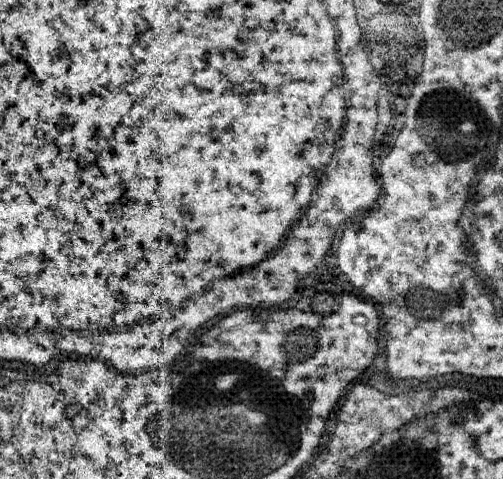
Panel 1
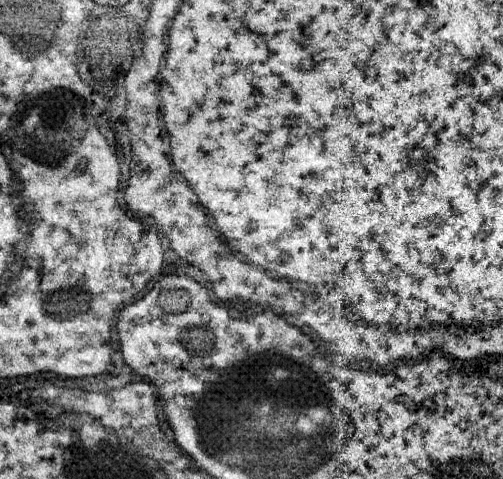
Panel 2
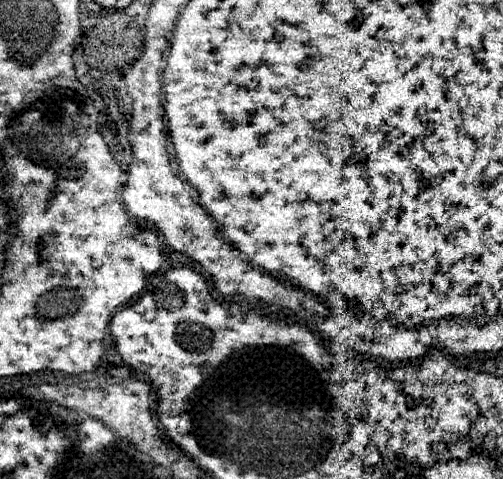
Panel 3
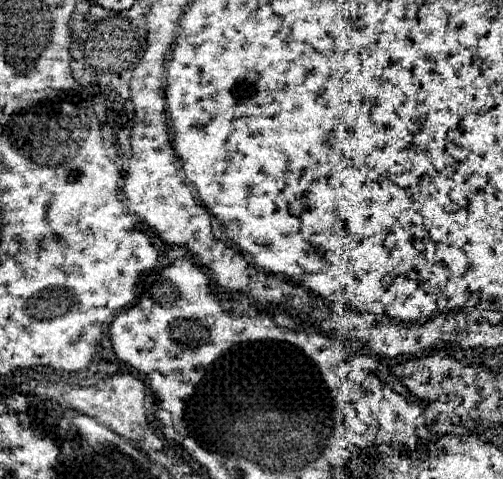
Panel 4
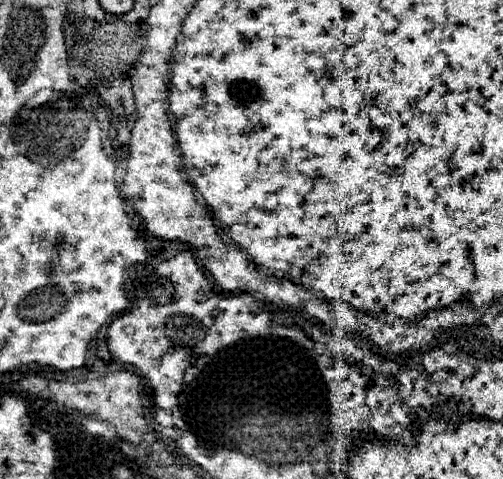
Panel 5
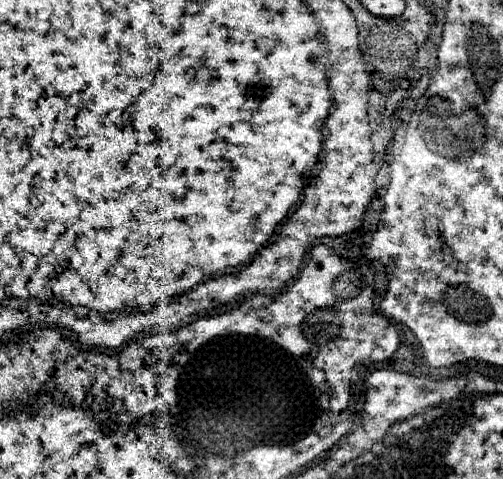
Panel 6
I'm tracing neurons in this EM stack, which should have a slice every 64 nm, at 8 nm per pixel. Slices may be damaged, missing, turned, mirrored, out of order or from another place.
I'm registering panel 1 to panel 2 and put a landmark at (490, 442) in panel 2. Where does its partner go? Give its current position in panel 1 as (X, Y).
(12, 442)

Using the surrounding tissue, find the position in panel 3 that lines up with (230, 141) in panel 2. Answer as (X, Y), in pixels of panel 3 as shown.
(230, 141)

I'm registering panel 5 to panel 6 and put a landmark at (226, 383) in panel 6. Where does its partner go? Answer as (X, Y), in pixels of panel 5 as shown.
(276, 383)

